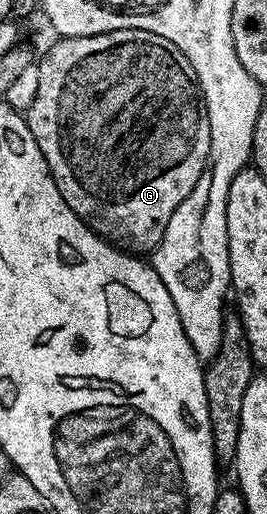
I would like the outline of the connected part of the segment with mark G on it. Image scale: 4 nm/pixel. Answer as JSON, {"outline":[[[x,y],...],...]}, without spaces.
{"outline":[[[115,30],[94,36],[81,38],[60,38],[40,58],[38,65],[38,93],[34,95],[34,104],[26,112],[28,127],[54,176],[54,184],[58,184],[58,192],[62,192],[62,200],[74,208],[76,215],[85,222],[95,234],[99,234],[106,242],[111,242],[118,250],[137,256],[151,255],[156,245],[166,232],[166,224],[170,224],[170,216],[194,192],[194,184],[202,176],[208,164],[210,152],[210,120],[204,103],[204,93],[200,87],[198,76],[186,60],[186,56],[170,40],[162,40],[162,36],[154,36],[154,32],[141,30]]]}

